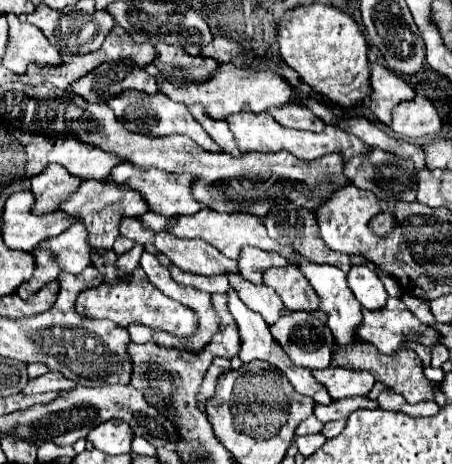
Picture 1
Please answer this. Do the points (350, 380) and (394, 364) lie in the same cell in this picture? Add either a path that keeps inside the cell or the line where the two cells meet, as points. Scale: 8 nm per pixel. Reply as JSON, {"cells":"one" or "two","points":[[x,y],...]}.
{"cells":"two","points":[[332,363],[336,364],[338,367],[351,369],[352,371],[367,371],[368,373],[372,373],[372,375],[374,375],[374,377],[377,380]]}

